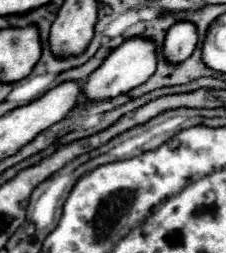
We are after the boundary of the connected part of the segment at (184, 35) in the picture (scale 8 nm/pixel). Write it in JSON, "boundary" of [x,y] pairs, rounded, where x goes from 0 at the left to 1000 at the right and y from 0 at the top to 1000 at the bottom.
{"boundary":[[[779,87],[743,134],[735,134],[735,158],[726,158],[726,221],[779,253],[779,245],[805,245],[823,237],[858,190],[867,190],[867,166],[876,166],[876,111],[858,87]]]}

